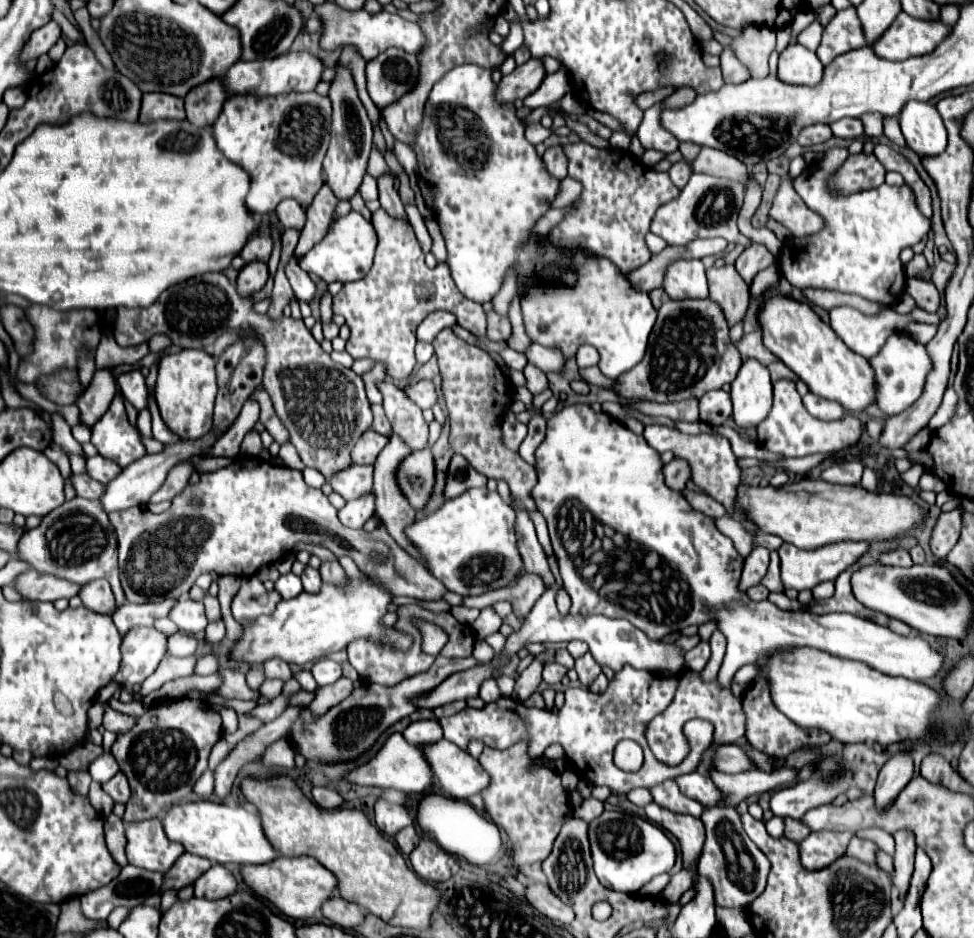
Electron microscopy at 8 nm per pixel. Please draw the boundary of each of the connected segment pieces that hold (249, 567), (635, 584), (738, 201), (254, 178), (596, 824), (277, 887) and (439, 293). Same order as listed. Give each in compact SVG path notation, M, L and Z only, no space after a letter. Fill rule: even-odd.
M239 456L227 468L215 472L203 472L201 482L195 486L187 486L177 498L173 498L171 508L163 514L153 514L141 506L133 510L117 510L109 514L109 520L117 532L119 544L119 570L121 570L121 586L127 602L143 604L157 602L165 598L179 598L187 594L199 574L215 572L217 576L233 574L233 576L253 576L261 566L273 564L283 558L287 552L295 548L295 544L317 544L331 550L337 558L349 556L357 564L359 570L369 570L369 578L377 578L381 586L389 586L393 596L409 596L417 600L441 600L447 588L437 582L417 560L413 560L397 542L387 534L387 530L375 528L373 532L353 530L339 522L335 506L327 500L321 490L309 488L299 470L277 466L273 462L265 462L261 458ZM193 498L199 500L199 506L193 506ZM369 550L381 550L381 554L389 554L389 562L385 566L369 566Z
M587 404L565 406L563 410L555 412L547 420L547 436L537 448L535 470L537 486L533 488L533 500L537 504L537 510L547 520L551 544L563 578L563 588L571 596L569 614L573 616L603 614L609 618L625 618L653 640L663 640L665 636L681 632L687 626L701 626L709 620L715 620L717 630L727 641L717 680L721 682L721 686L727 688L733 680L733 674L743 664L753 664L759 658L763 660L777 648L783 650L797 646L811 646L839 658L859 660L889 676L903 676L917 682L927 680L941 670L943 656L933 650L919 634L899 636L885 626L853 614L841 612L817 616L809 610L781 610L769 600L749 600L749 596L739 590L739 578L745 558L739 556L731 538L717 530L713 518L695 512L679 492L669 490L663 480L663 462L659 452L653 450L643 436L633 434L625 424L605 412L597 414ZM605 526L621 534L625 544L615 544L603 532L597 532ZM587 570L591 572L591 578L587 578ZM577 576L583 588L575 584ZM595 576L599 576L597 590L593 588Z
M693 174L689 184L681 190L679 198L659 207L651 222L651 232L663 238L669 246L685 246L695 238L721 236L729 242L737 242L737 214L743 204L745 188L731 180L719 180L707 174Z
M317 92L279 94L277 98L245 98L245 94L237 94L237 98L227 98L219 118L213 124L213 134L223 156L235 164L241 164L251 174L247 208L255 214L265 216L273 212L277 204L285 198L297 200L303 210L311 206L317 190L323 186L321 162L329 146L329 130L331 102L327 96L319 96Z
M603 812L589 824L593 866L605 888L635 894L651 878L669 872L675 864L675 846L665 832L645 818L625 812Z
M279 856L267 864L241 866L241 876L243 876L243 882L255 895L266 898L265 900L271 904L275 904L277 910L297 920L313 916L327 898L339 894L335 876L311 856L297 856L297 858Z
M383 208L372 213L371 221L379 236L371 270L365 278L347 282L343 290L333 296L333 314L341 314L351 330L347 352L355 360L369 358L375 364L385 364L385 372L391 378L407 378L417 366L413 354L415 330L427 314L449 310L457 316L459 326L475 336L485 336L487 322L483 306L465 298L457 290L447 264L435 270L427 268L413 228L407 222L397 222Z

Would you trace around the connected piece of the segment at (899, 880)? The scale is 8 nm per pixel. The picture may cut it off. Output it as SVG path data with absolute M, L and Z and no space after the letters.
M901 830L895 834L895 856L893 856L893 884L897 888L897 898L899 902L907 894L911 874L913 874L913 858L915 858L915 838L911 832Z

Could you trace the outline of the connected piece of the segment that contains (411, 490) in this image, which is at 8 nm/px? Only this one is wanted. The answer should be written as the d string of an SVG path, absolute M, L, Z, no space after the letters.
M429 448L411 452L397 468L397 482L401 492L413 506L413 510L423 510L429 502L435 486L435 462Z

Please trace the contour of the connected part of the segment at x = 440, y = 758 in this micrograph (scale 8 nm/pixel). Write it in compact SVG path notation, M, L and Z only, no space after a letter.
M443 738L433 746L421 746L421 750L425 750L433 776L447 796L465 800L489 786L489 774L481 764L469 752L453 746L453 742Z

